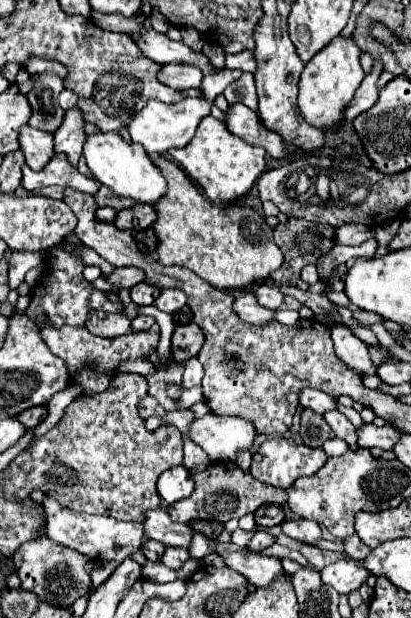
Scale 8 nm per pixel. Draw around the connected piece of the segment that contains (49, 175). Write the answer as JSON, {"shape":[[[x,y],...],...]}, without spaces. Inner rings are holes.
{"shape":[[[54,154],[52,160],[40,172],[34,172],[28,166],[22,166],[22,180],[24,180],[26,190],[36,190],[36,188],[58,184],[64,188],[70,186],[86,194],[96,194],[98,186],[102,186],[98,184],[98,180],[90,180],[82,176],[74,166],[66,162],[66,158],[62,158],[62,154]]]}

